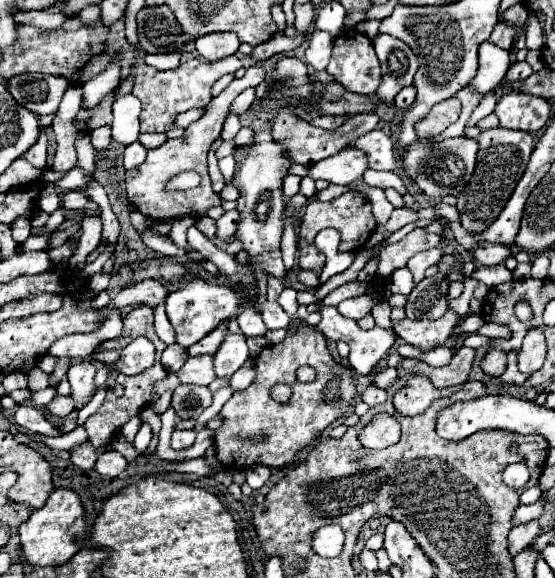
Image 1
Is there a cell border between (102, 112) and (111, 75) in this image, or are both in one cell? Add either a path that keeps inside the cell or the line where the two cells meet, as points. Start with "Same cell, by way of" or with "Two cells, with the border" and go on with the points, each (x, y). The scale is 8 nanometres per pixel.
Two cells, with the border (82, 108), (84, 110), (94, 109), (101, 101), (104, 101), (106, 96), (109, 96), (119, 87)

